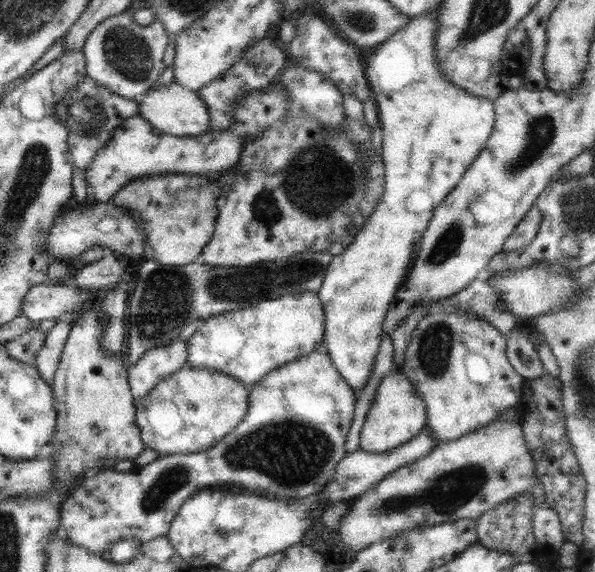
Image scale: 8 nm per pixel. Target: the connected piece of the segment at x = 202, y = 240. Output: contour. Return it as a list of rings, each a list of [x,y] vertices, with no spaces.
[[[158,173],[149,176],[144,181],[131,181],[123,186],[111,202],[115,202],[118,208],[133,216],[138,222],[139,231],[146,235],[144,243],[144,260],[153,260],[163,265],[187,265],[199,261],[203,246],[215,233],[215,223],[218,218],[218,183],[207,176],[179,174],[179,173]]]

